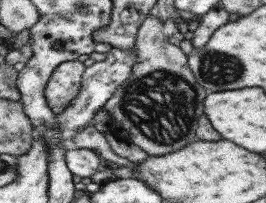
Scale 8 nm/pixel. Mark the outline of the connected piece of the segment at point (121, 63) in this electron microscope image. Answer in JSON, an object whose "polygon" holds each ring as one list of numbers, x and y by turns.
{"polygon":[[110,48,106,53,107,57,102,62,95,62,88,68,84,68,83,75,80,80,80,92,69,106,57,114,57,126,55,129,61,133,61,137,68,142,68,138,81,127,93,123,93,116,101,110,105,102,115,93,115,90,120,87,124,80,130,76,132,65,134,64,134,48,131,51,121,51,115,48]]}

